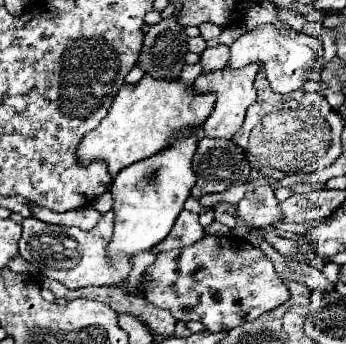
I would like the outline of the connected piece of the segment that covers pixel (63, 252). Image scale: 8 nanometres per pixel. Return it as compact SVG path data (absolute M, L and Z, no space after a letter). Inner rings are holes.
M110 210L100 217L100 223L96 223L92 231L80 231L76 227L48 225L28 217L22 223L24 231L18 243L20 255L28 263L32 263L40 273L44 273L48 279L56 279L68 289L82 289L88 285L122 285L132 269L132 263L126 257L122 257L118 263L110 265L104 255L104 247L112 237L112 227L114 227L112 219L114 213Z

